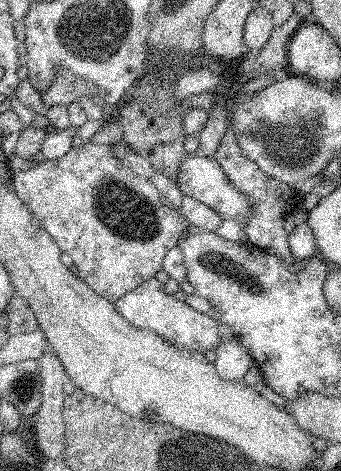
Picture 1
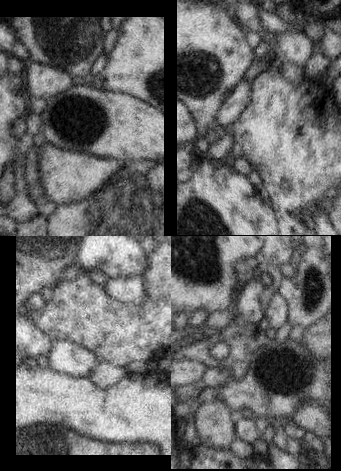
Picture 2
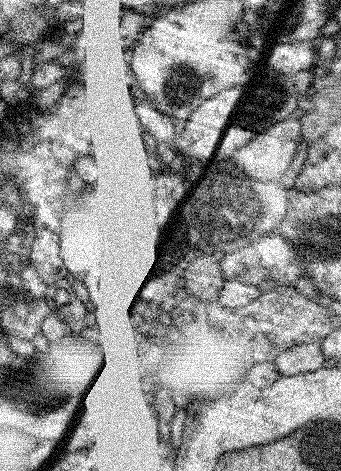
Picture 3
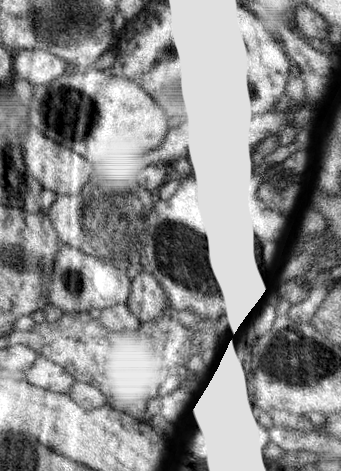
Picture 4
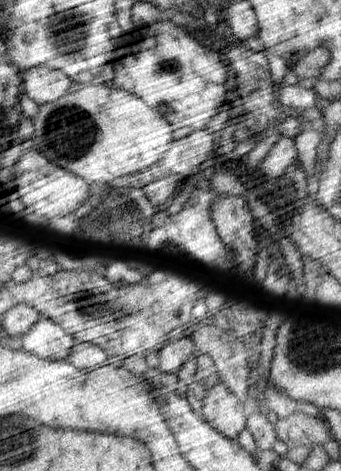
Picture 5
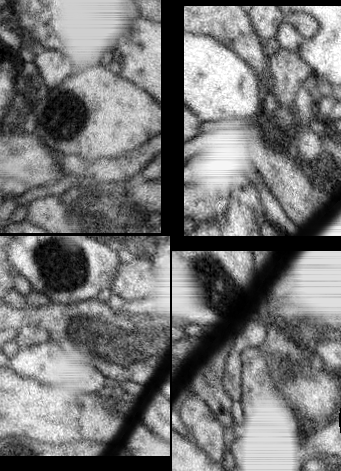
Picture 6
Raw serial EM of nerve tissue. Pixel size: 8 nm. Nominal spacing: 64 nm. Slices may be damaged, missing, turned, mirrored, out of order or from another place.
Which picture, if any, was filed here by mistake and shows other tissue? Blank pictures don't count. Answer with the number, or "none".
1

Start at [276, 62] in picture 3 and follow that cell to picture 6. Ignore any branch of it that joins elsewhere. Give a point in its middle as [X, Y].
[55, 66]

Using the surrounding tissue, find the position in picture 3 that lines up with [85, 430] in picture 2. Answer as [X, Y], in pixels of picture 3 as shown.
[279, 431]

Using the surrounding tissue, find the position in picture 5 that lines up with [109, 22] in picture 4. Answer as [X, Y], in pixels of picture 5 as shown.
[108, 37]

